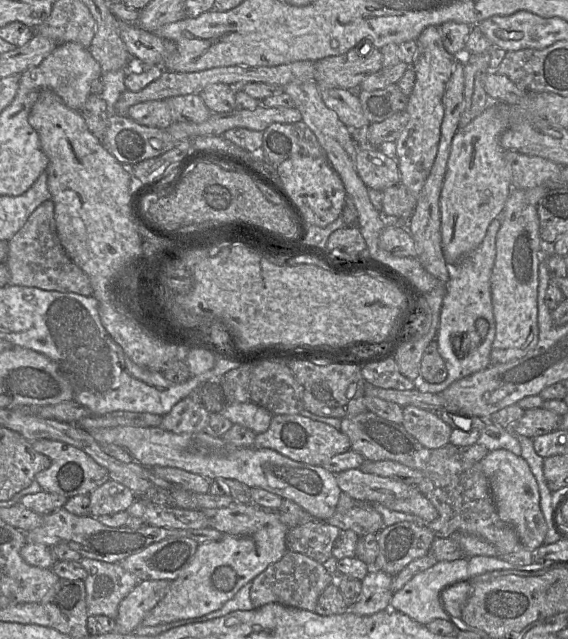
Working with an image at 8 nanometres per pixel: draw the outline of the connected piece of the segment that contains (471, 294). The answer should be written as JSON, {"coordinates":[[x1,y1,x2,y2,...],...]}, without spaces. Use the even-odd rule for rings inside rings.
{"coordinates":[[495,218,489,225,487,233,480,246,470,254,462,257,457,263,450,264,451,275,446,284,446,295,442,302,440,311,440,324,436,340,438,351,444,359,447,368,447,378,441,383,431,384,421,377,414,381,415,388,423,393,441,393,454,382,479,372,491,365,491,348,496,334,496,323,493,314,491,296,491,275,496,257,496,236,501,227,499,218],[483,318,487,322,487,333,482,337,476,328,476,320]]}

